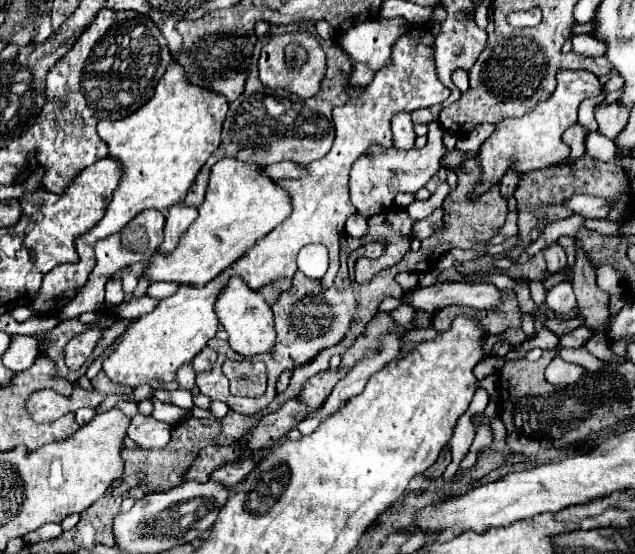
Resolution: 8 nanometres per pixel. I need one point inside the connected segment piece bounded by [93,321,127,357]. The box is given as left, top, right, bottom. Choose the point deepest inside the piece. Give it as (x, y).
(112, 333)

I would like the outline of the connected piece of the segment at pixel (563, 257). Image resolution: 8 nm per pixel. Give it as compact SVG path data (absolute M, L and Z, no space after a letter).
M553 243L551 247L545 249L545 259L547 259L547 269L549 273L559 273L559 271L567 271L567 253L561 245Z

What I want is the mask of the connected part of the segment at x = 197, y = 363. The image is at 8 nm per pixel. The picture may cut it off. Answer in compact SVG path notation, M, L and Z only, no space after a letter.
M205 347L205 349L191 361L191 365L193 365L193 371L195 371L195 373L201 373L201 371L209 371L209 367L213 367L215 361L217 361L217 353L215 353L213 349Z

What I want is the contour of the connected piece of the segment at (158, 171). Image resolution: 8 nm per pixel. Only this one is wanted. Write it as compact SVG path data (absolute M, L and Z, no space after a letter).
M171 63L157 83L153 99L139 111L119 121L103 119L97 123L97 133L109 145L109 155L123 163L123 177L111 203L107 205L105 217L89 233L77 239L77 253L81 261L77 265L57 265L45 275L41 291L31 307L51 313L39 315L57 315L57 311L61 311L61 307L65 307L65 303L69 303L87 283L89 273L95 267L93 245L99 239L121 231L137 213L145 209L163 211L187 197L197 173L221 143L221 127L227 109L229 103L225 95L217 95L215 91L205 91L205 87L189 83L185 71L181 71L181 65Z

